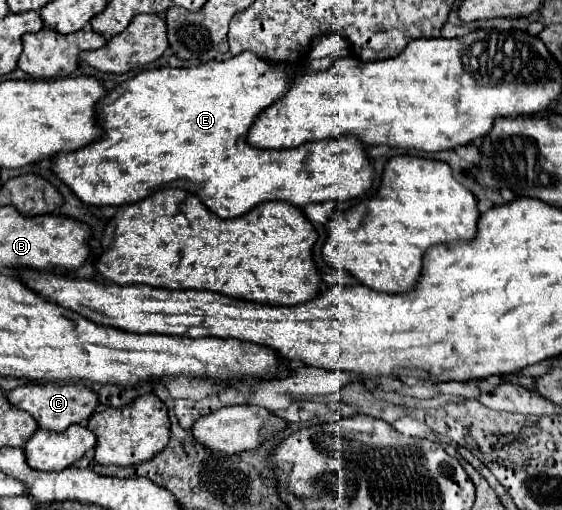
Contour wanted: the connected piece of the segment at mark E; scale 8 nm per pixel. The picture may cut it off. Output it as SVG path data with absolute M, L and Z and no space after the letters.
M241 53L237 57L225 59L225 61L207 61L199 67L187 67L187 69L173 69L173 67L159 67L159 69L147 69L137 73L135 77L129 77L127 81L123 81L119 87L115 87L113 91L109 91L101 101L95 103L95 113L97 113L97 121L101 123L101 139L93 141L91 145L85 145L77 151L63 151L57 153L55 157L51 157L51 171L65 183L69 185L69 189L87 205L125 205L125 203L137 203L141 199L145 199L147 195L155 193L157 187L181 187L185 191L191 191L193 195L199 197L199 201L213 211L219 217L241 217L247 211L251 211L255 205L265 203L265 201L287 201L293 203L295 207L303 207L307 203L321 203L321 201L349 201L355 199L359 195L363 195L371 183L373 183L373 167L363 151L361 141L353 139L353 137L341 137L341 139L331 139L331 141L321 141L321 143L305 143L297 149L281 149L281 151L271 151L271 149L255 149L247 143L247 127L251 127L251 123L257 119L257 115L269 107L271 103L275 103L281 95L285 95L285 89L289 89L289 73L285 67L277 65L277 63L267 63L257 59L253 53Z

